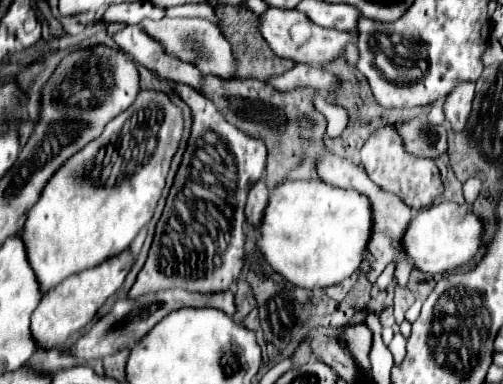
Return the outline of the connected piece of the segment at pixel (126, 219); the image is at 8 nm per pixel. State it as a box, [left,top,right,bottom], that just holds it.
[19,91,183,293]

